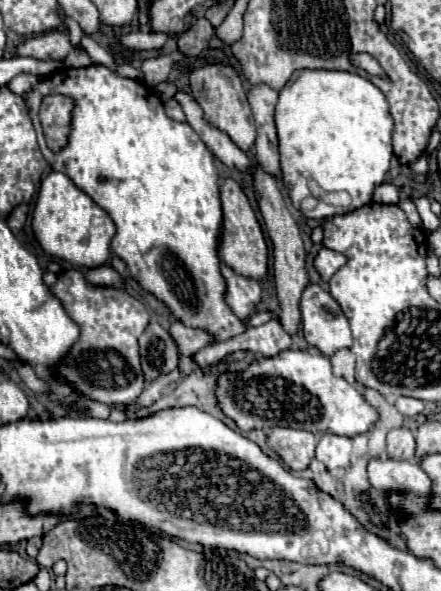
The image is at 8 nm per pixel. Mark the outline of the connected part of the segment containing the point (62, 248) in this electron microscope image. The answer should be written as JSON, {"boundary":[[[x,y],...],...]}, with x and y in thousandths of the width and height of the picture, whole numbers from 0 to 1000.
{"boundary":[[[113,291],[91,315],[73,362],[73,389],[100,426],[172,450],[231,450],[249,433],[249,406],[263,393],[254,369],[145,291]]]}

